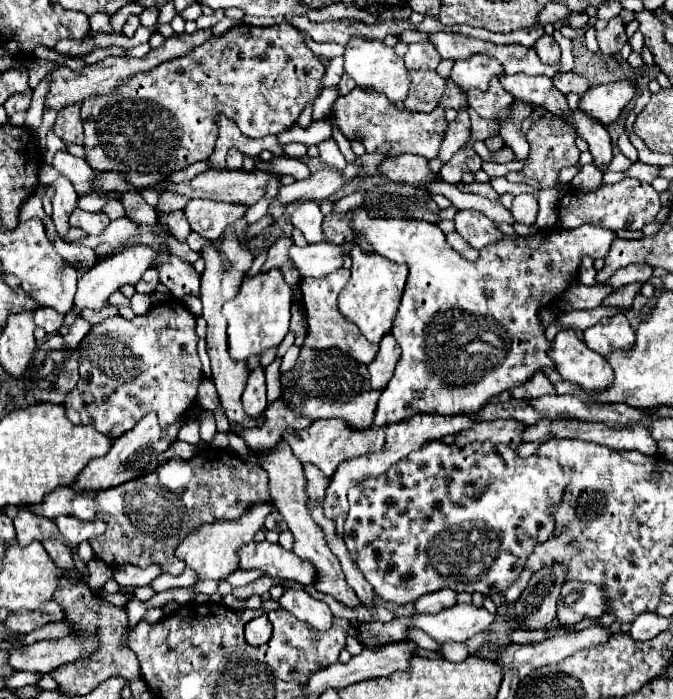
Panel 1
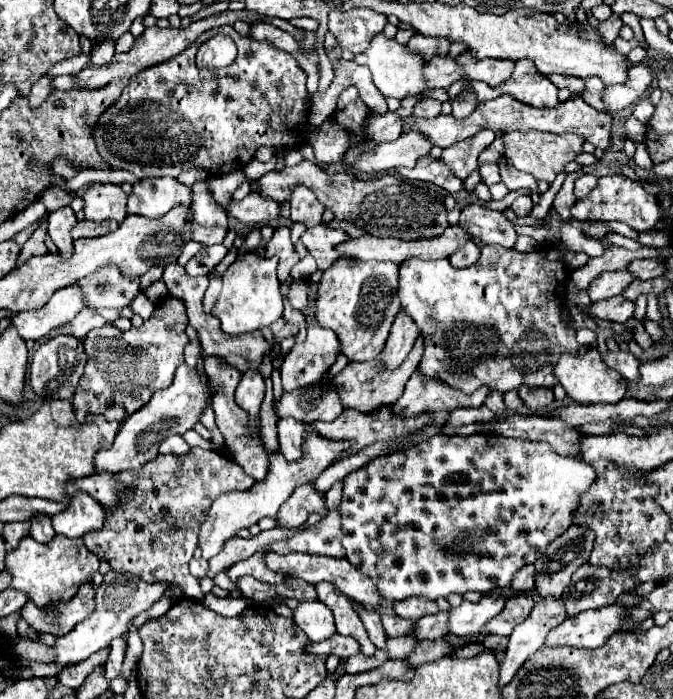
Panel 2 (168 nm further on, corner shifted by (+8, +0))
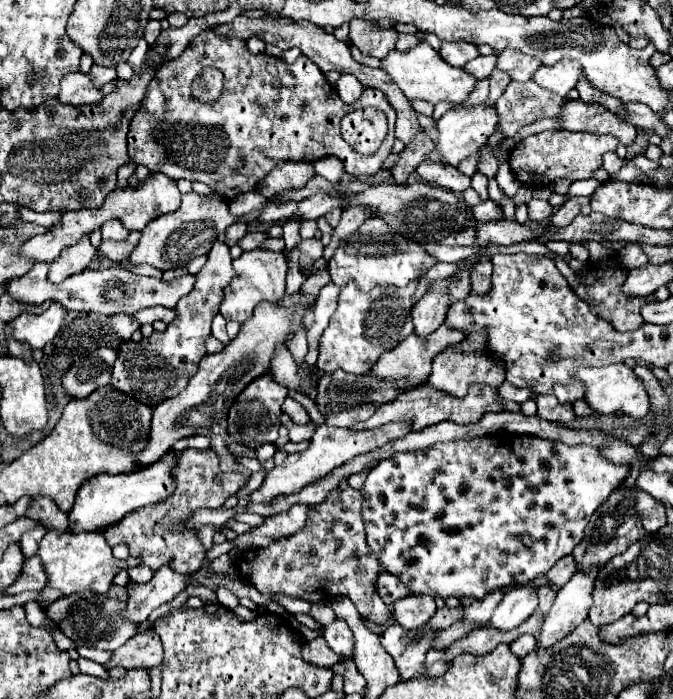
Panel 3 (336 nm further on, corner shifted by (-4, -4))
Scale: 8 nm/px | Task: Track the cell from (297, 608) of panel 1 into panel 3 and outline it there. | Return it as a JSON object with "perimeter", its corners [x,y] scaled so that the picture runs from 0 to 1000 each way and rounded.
{"perimeter":[[[499,887],[493,893],[487,893],[481,898],[481,913],[487,918],[487,924],[508,938],[511,944],[523,944],[526,936],[526,910],[523,901],[517,898],[517,893],[511,893],[511,887]]]}

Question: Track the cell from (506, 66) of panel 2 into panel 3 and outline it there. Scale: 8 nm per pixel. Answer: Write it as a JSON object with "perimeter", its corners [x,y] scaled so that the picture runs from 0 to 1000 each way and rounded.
{"perimeter":[[[749,72],[740,77],[740,97],[755,103],[761,114],[770,114],[770,117],[785,117],[802,94],[805,94],[802,86],[767,72]]]}

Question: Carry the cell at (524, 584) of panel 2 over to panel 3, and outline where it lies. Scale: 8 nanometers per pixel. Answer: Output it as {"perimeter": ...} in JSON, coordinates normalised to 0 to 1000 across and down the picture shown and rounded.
{"perimeter":[[[844,793],[844,795],[838,795],[838,798],[832,798],[814,818],[811,818],[811,827],[814,827],[814,833],[817,835],[823,835],[826,841],[835,841],[835,835],[838,833],[844,833],[847,830],[847,824],[850,824],[850,818],[856,818],[856,801],[853,801],[853,795],[850,793]]]}

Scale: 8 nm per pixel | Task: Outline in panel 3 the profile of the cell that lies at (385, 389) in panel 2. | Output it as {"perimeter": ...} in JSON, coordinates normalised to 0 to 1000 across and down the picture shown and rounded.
{"perimeter":[[[657,464],[648,475],[642,475],[639,481],[630,481],[624,484],[618,475],[612,475],[603,486],[597,486],[585,501],[574,504],[571,509],[565,509],[565,515],[556,521],[553,526],[553,535],[565,538],[565,541],[594,541],[594,538],[606,538],[606,555],[615,555],[627,546],[633,546],[636,541],[636,532],[639,532],[639,524],[642,524],[642,515],[648,512],[651,504],[657,504],[663,495],[669,492],[678,492],[678,489],[686,489],[692,484],[692,478],[686,472],[675,472],[675,469],[666,469],[663,464]]]}

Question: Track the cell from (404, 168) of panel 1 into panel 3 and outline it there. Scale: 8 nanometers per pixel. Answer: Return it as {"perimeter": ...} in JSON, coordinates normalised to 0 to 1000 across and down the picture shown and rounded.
{"perimeter":[[[627,232],[618,240],[621,252],[642,263],[642,266],[657,266],[672,275],[689,275],[698,269],[698,252],[686,249],[681,240],[669,235],[648,235],[648,232]]]}

